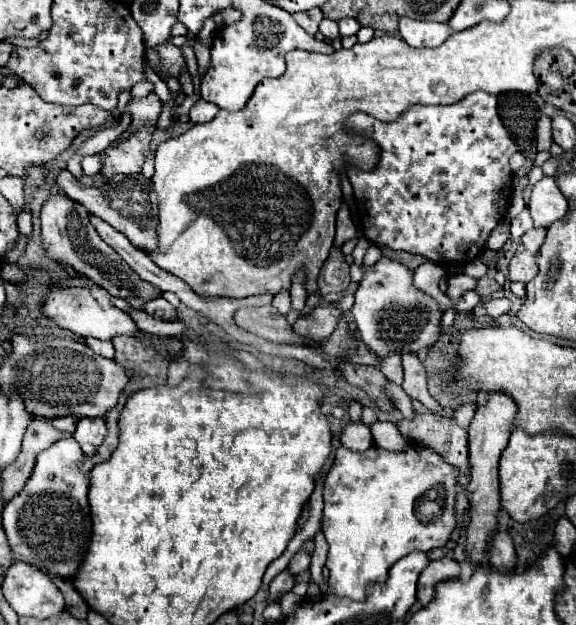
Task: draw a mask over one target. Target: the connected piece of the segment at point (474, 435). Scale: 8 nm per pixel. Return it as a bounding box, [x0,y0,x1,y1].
[466,391,516,565]

